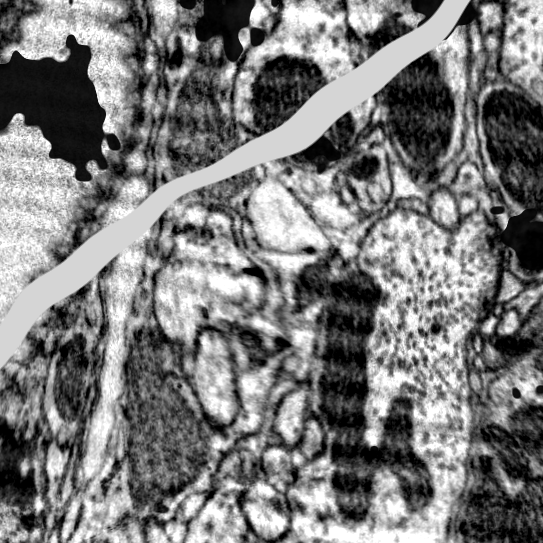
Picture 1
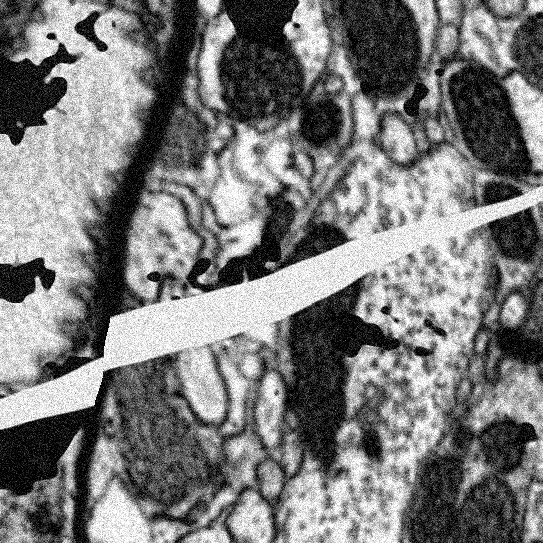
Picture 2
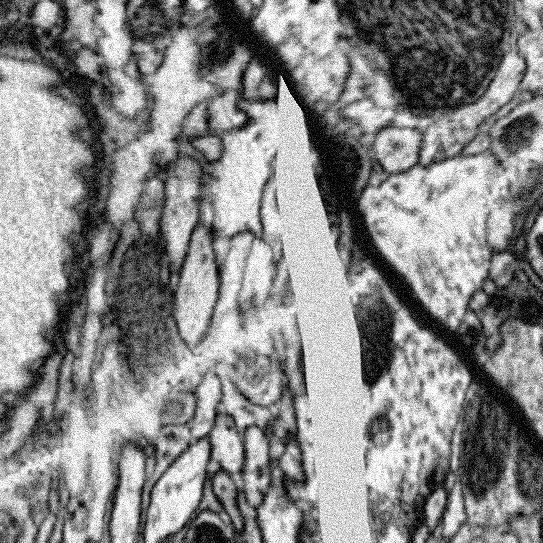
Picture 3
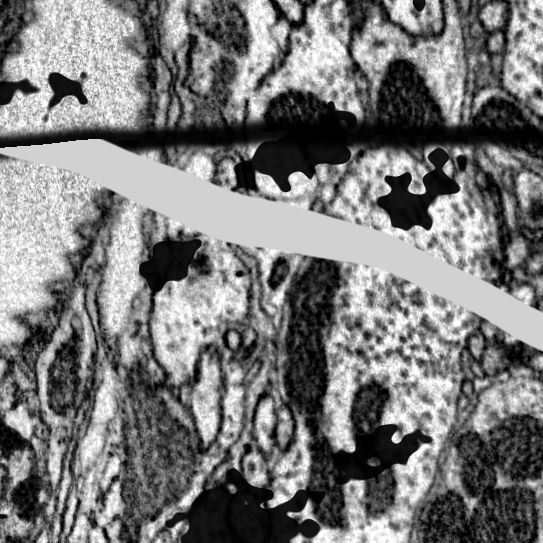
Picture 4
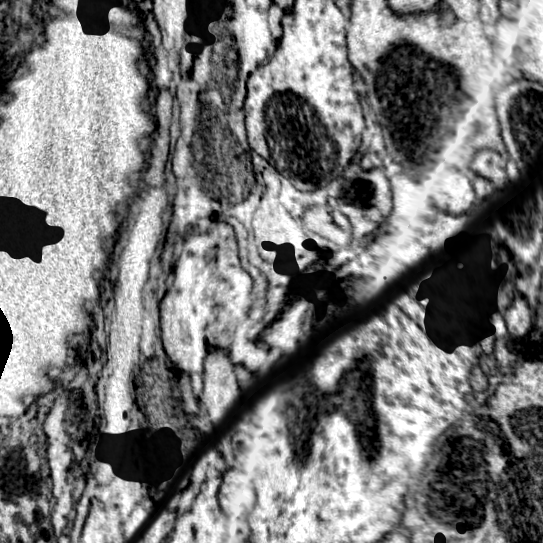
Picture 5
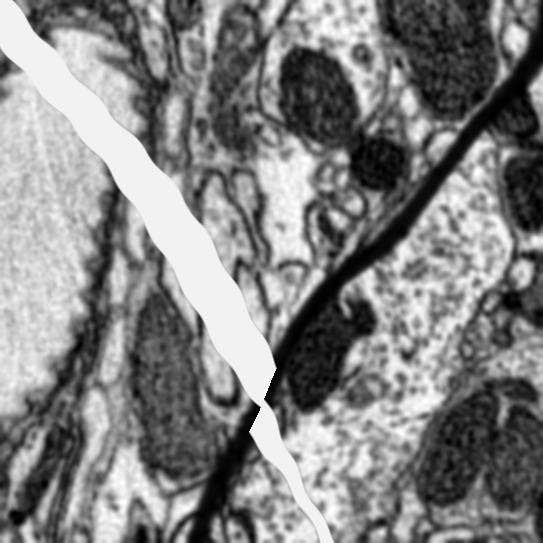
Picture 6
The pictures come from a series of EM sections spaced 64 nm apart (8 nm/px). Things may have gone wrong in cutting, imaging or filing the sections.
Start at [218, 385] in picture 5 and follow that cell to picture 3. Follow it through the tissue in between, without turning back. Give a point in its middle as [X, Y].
[199, 288]

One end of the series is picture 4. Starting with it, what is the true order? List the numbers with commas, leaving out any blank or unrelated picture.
4, 1, 5, 2, 6, 3

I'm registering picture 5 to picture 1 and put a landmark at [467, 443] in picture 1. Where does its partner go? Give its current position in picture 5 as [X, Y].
[448, 426]

